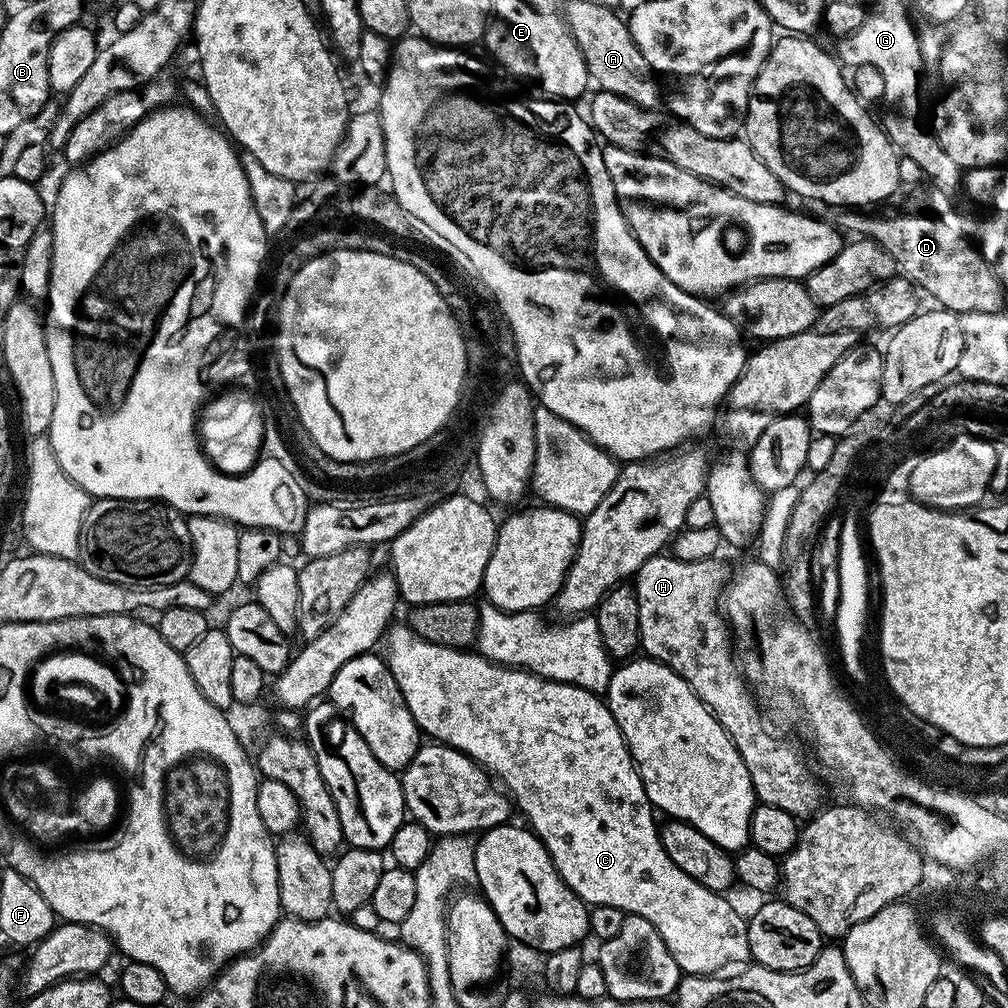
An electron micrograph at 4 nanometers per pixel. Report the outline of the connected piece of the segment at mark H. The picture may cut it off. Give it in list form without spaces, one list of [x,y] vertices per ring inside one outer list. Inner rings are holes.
[[[671,554],[652,556],[634,577],[640,646],[651,659],[677,672],[712,711],[734,742],[742,762],[746,762],[757,801],[783,808],[787,796],[804,796],[814,791],[816,784],[800,780],[804,776],[803,758],[771,736],[737,661],[732,661],[734,644],[720,605],[729,580],[730,568],[720,558],[686,562]]]

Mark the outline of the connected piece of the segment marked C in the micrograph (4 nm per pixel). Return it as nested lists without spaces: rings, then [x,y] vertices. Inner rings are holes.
[[[396,622],[389,627],[386,633],[386,645],[388,644],[388,656],[386,655],[386,663],[388,665],[389,670],[394,674],[394,682],[398,682],[398,690],[402,690],[402,698],[406,702],[406,706],[410,710],[410,714],[414,718],[414,722],[416,723],[416,727],[420,729],[421,733],[425,737],[431,738],[433,741],[447,744],[450,748],[457,748],[460,752],[465,752],[469,758],[474,761],[474,763],[481,765],[485,772],[491,774],[499,783],[502,785],[503,791],[510,794],[511,799],[514,801],[515,807],[518,809],[518,812],[521,812],[522,815],[525,816],[527,827],[531,828],[533,832],[535,832],[536,836],[542,843],[546,846],[546,850],[550,854],[550,858],[554,862],[554,866],[558,870],[558,874],[563,880],[566,882],[566,886],[570,886],[570,890],[574,890],[576,892],[576,897],[579,900],[583,900],[585,904],[589,906],[595,906],[601,904],[602,906],[614,906],[615,908],[620,908],[624,913],[631,914],[633,916],[641,916],[642,918],[646,918],[651,922],[655,928],[658,930],[658,934],[662,938],[662,942],[666,942],[666,946],[670,950],[670,954],[674,958],[674,962],[678,962],[678,966],[680,967],[681,973],[687,974],[689,976],[702,976],[705,978],[711,977],[711,972],[716,972],[719,968],[724,968],[727,964],[740,964],[736,966],[744,966],[752,960],[752,951],[750,950],[750,942],[748,941],[748,920],[745,917],[740,917],[740,912],[738,909],[735,908],[734,905],[731,904],[730,901],[727,899],[729,898],[727,895],[721,894],[719,892],[715,892],[714,890],[710,890],[706,886],[702,886],[698,883],[694,878],[690,878],[690,874],[686,874],[682,870],[678,870],[678,866],[671,860],[670,857],[666,854],[666,850],[662,846],[662,842],[660,841],[660,828],[658,827],[658,823],[656,824],[656,820],[652,815],[654,815],[654,809],[652,803],[648,801],[648,795],[646,794],[646,790],[644,789],[644,783],[640,780],[640,772],[636,768],[636,763],[633,762],[632,756],[628,753],[628,744],[624,741],[624,735],[620,732],[620,727],[618,726],[618,722],[612,717],[612,712],[608,708],[607,703],[597,693],[588,692],[585,688],[578,687],[577,684],[563,684],[562,682],[558,682],[557,680],[543,680],[541,676],[536,676],[532,672],[526,672],[523,668],[513,668],[511,666],[505,666],[502,664],[496,664],[492,660],[487,660],[485,656],[481,656],[477,654],[475,651],[472,650],[461,650],[459,648],[447,648],[446,646],[434,646],[430,642],[426,642],[422,638],[418,638],[418,634],[414,634],[414,630],[409,628],[407,623],[404,622]]]

